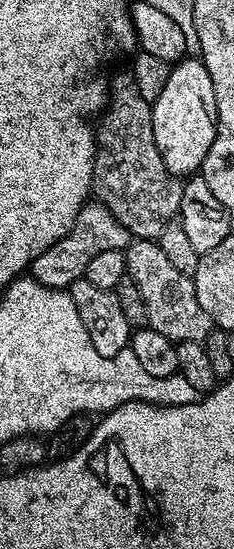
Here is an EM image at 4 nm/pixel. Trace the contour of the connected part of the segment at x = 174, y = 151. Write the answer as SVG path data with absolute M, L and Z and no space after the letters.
M191 55L172 64L169 80L161 90L161 95L151 107L153 115L153 139L157 139L157 151L161 151L161 159L165 159L165 167L174 177L186 179L198 174L203 168L205 155L209 155L209 147L213 147L217 119L217 95L213 95L213 79L209 79L209 71L198 56Z

